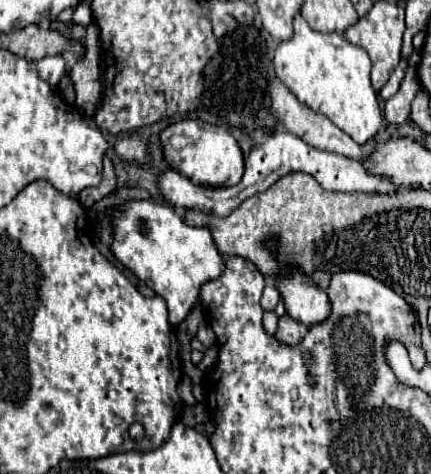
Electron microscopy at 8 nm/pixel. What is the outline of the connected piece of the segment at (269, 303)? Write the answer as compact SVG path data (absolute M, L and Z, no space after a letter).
M267 279L267 287L265 287L263 297L261 297L261 307L267 309L267 311L269 311L269 309L275 309L277 303L279 303L279 299L281 299L281 295L279 295L279 291L277 291L275 281L273 281L273 279Z

